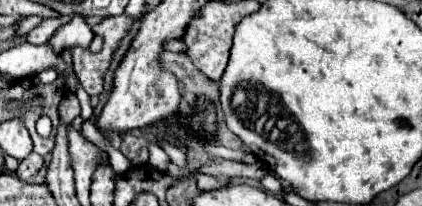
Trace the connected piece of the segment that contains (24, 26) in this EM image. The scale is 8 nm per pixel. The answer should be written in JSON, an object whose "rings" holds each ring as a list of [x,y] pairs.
{"rings":[[[29,16],[25,19],[23,19],[19,23],[19,29],[16,37],[23,36],[24,33],[30,32],[30,30],[34,29],[40,22],[42,21],[43,18],[40,18],[39,16]]]}

